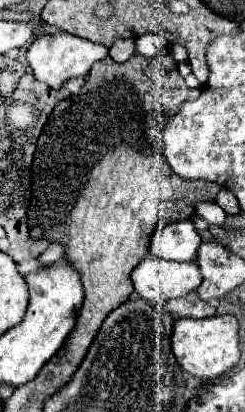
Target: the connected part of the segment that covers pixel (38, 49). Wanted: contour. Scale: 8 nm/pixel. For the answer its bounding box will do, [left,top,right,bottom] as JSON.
[26,31,108,89]

